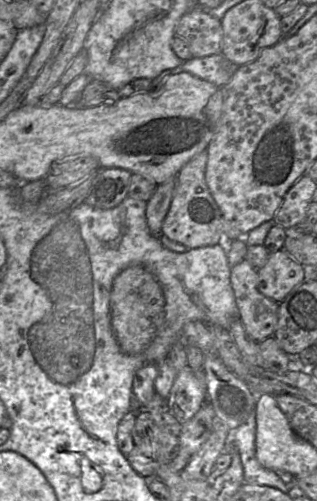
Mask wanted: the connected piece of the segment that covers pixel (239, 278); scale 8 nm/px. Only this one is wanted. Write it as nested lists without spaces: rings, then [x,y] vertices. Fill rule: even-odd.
[[[246,259],[230,269],[230,283],[238,308],[238,318],[249,337],[259,343],[273,336],[279,303],[261,294],[257,281],[257,271]]]

